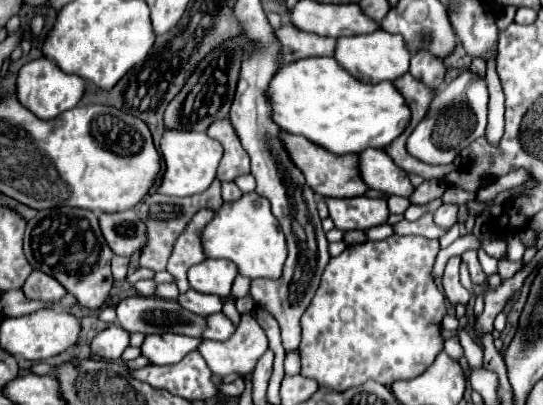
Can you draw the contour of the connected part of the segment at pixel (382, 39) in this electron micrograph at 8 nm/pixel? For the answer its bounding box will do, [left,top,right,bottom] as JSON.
[333,29,411,83]

